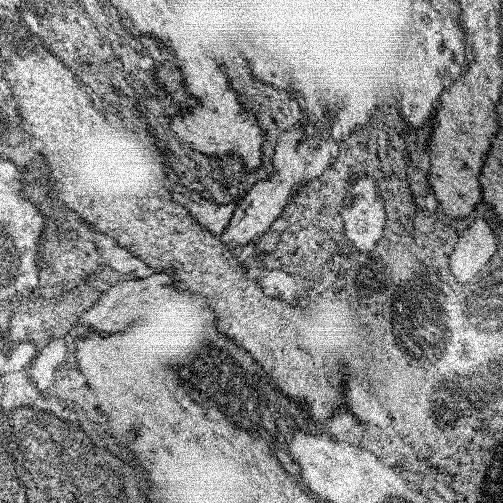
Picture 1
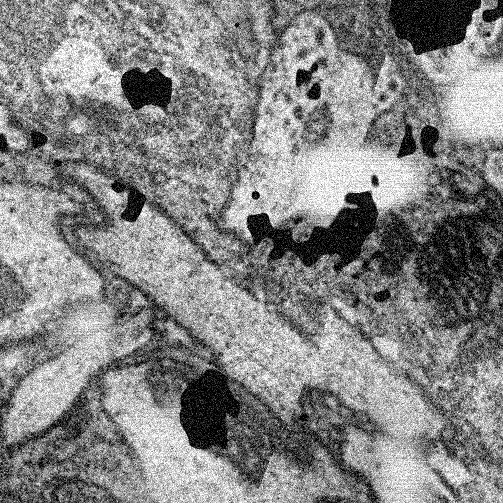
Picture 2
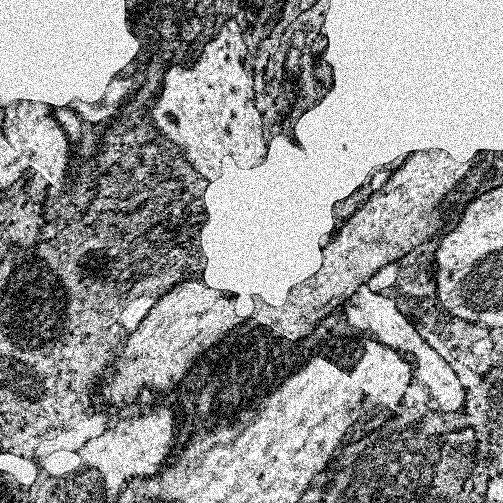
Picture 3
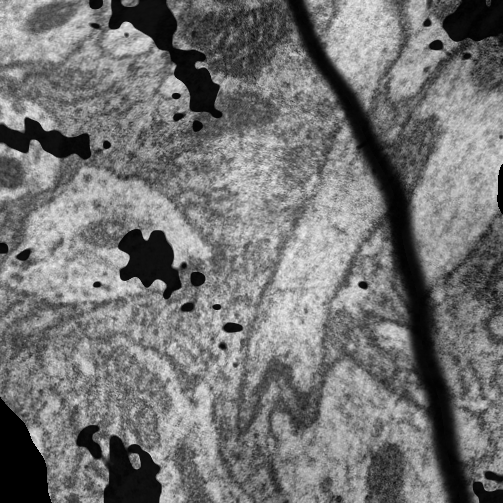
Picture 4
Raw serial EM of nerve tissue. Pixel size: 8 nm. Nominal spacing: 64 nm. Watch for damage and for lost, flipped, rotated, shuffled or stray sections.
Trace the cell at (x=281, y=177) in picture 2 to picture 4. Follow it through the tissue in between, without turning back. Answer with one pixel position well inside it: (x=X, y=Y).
(x=96, y=240)

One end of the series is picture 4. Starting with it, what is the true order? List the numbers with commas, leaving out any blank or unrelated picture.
4, 2, 3, 1

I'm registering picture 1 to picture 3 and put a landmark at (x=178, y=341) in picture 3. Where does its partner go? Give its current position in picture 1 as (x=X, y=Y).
(x=304, y=380)

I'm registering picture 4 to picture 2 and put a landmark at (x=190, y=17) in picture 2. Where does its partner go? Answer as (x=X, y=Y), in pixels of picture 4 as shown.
(x=60, y=392)

